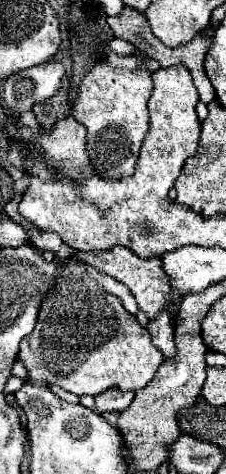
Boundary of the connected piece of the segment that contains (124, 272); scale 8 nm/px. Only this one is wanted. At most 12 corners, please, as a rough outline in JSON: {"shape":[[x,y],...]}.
{"shape":[[125,246],[75,252],[81,262],[123,282],[139,310],[173,312],[175,298],[159,256]]}

